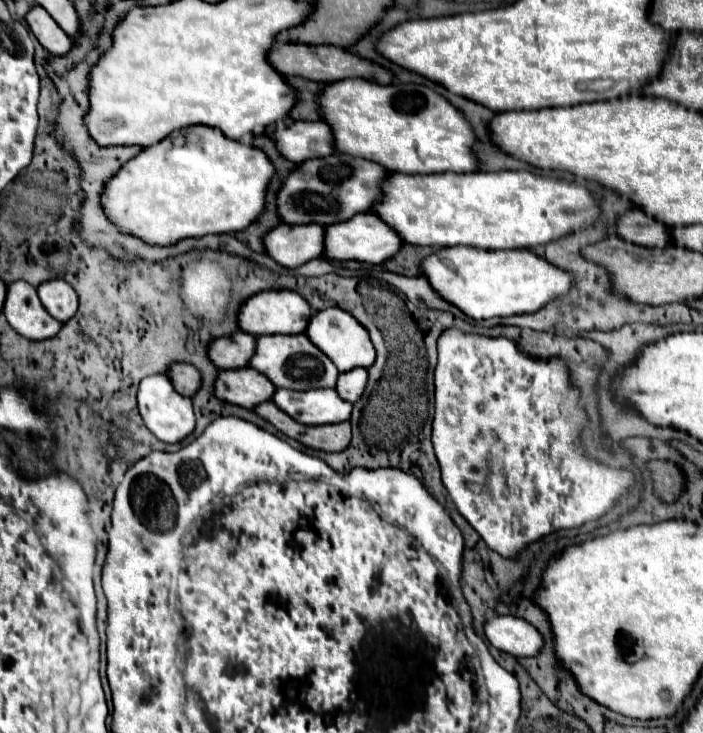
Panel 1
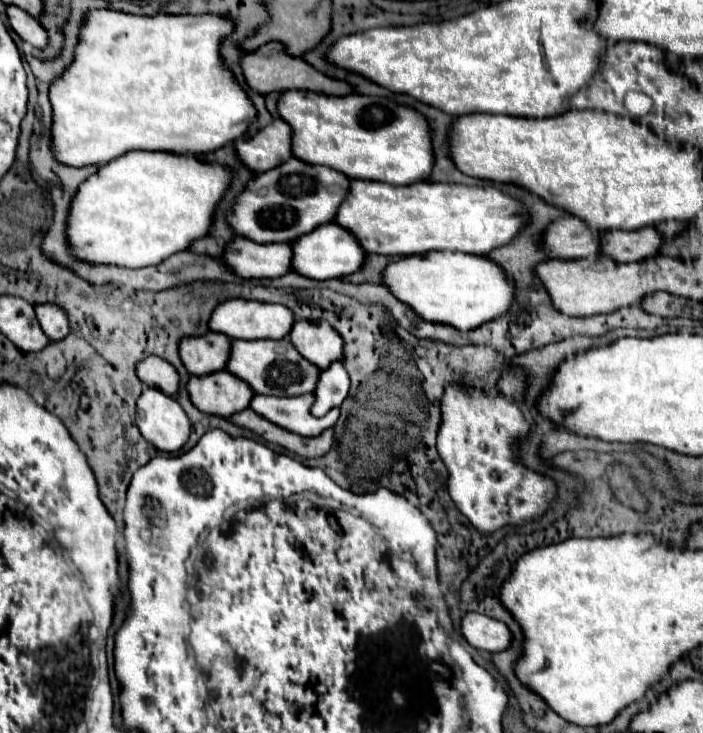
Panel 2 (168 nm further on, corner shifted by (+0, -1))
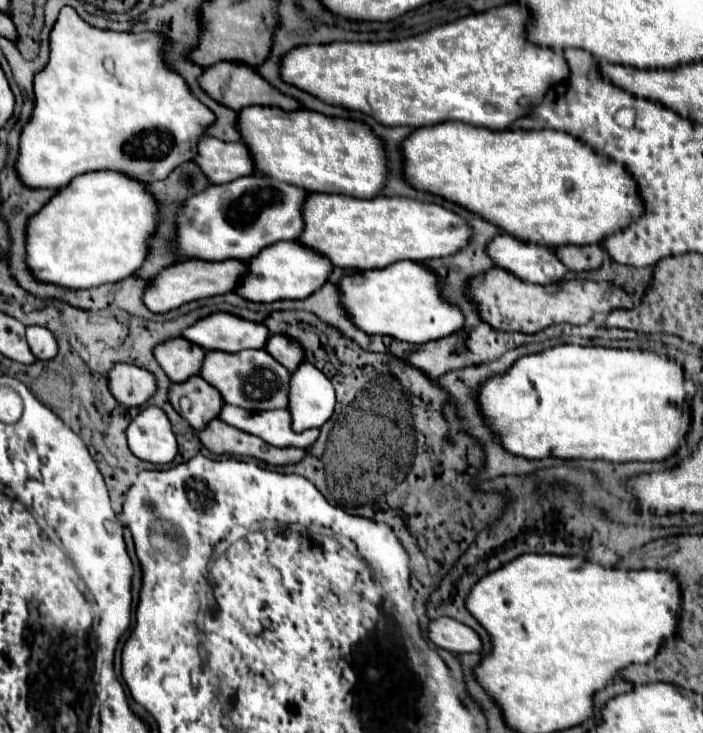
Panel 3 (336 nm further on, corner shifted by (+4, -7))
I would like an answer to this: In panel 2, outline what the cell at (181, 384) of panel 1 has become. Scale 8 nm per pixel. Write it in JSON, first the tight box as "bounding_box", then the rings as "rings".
{"bounding_box":[136,355,180,395],"rings":[[[154,355],[146,357],[142,363],[138,363],[136,373],[140,377],[140,381],[146,387],[156,387],[166,395],[176,395],[178,387],[180,387],[180,375],[178,371],[166,363],[164,359],[158,359]]]}

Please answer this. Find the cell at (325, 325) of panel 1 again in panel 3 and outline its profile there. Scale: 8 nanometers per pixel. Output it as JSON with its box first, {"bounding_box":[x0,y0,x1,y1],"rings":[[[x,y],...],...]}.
{"bounding_box":[264,335,304,373],"rings":[[[270,335],[270,339],[266,341],[264,349],[286,369],[290,369],[290,373],[302,363],[304,359],[304,351],[300,349],[298,343],[294,343],[292,339],[288,341],[286,335]]]}

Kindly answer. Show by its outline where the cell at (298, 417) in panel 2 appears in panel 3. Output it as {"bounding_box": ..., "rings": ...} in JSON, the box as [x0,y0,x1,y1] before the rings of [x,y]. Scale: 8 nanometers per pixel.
{"bounding_box":[218,405,320,449],"rings":[[[224,405],[218,413],[218,419],[244,433],[256,435],[274,447],[308,449],[318,439],[318,433],[320,433],[318,429],[294,433],[290,427],[290,413],[286,409],[276,409],[270,413],[250,413],[234,405]]]}

